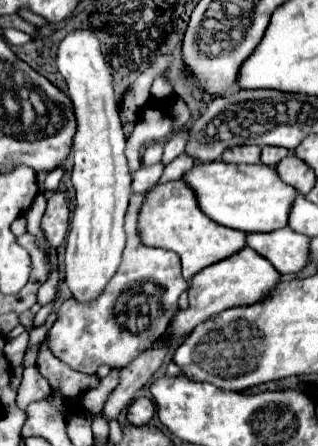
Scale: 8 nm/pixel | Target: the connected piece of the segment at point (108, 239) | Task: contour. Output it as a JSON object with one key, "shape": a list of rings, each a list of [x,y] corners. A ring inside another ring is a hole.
{"shape":[[[88,30],[70,32],[58,48],[58,70],[68,84],[68,96],[76,116],[76,134],[72,140],[76,208],[66,242],[66,284],[76,302],[90,304],[100,296],[120,266],[126,242],[124,214],[132,196],[132,178],[124,156],[126,138],[120,128],[118,102],[112,90],[112,70],[102,56],[98,38]]]}

